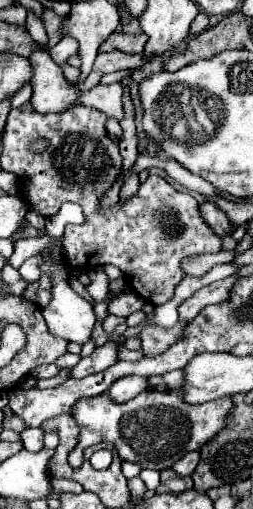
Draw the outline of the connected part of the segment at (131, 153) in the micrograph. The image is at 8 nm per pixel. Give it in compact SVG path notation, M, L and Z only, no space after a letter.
M124 90L124 108L126 108L126 118L120 120L122 128L124 128L124 138L120 144L120 152L124 158L124 168L132 168L136 158L138 158L138 150L136 150L136 122L134 122L134 106L130 102L130 94Z

